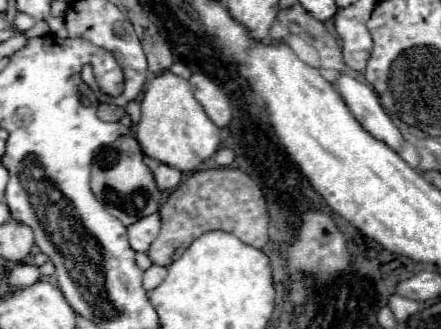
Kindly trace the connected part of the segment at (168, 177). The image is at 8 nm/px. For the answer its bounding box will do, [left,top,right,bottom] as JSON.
[144,157,182,191]

